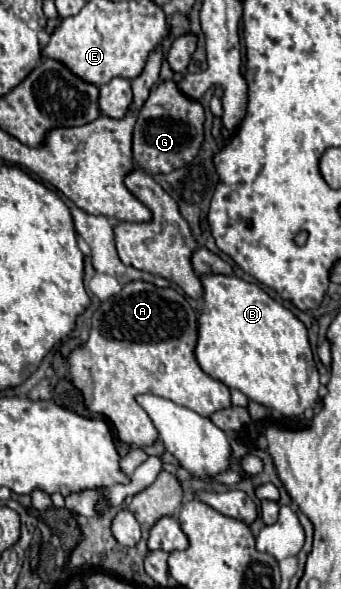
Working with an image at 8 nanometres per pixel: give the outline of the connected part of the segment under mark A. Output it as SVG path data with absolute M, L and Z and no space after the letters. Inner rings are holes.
M132 281L124 285L120 295L108 299L94 313L88 343L74 349L68 357L70 377L72 383L82 391L86 407L94 413L106 415L112 421L120 441L130 445L134 443L136 447L150 447L158 441L158 429L154 427L148 413L138 405L136 395L154 393L158 397L174 401L176 405L192 409L202 417L210 417L212 413L232 405L230 389L200 369L194 357L196 341L198 341L198 313L196 309L192 309L192 305L184 295L180 295L174 289L158 289L156 285L144 281Z

